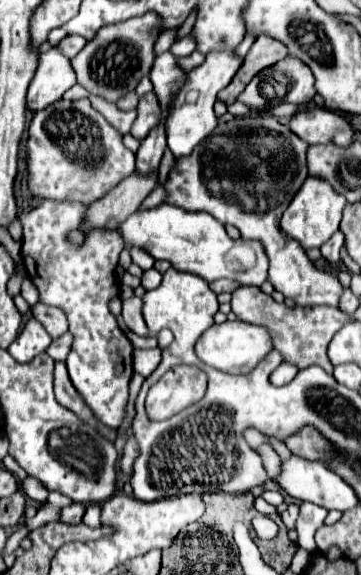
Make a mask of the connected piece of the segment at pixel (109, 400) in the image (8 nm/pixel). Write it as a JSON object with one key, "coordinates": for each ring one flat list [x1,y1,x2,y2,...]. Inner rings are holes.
{"coordinates":[[42,199,32,211,22,213,18,217,22,223,22,259,24,259,28,277,32,279,32,283,36,285,40,293,40,303,60,307,68,317,74,343,68,353,66,367,76,391,84,397,88,407,104,425,118,429,118,425,124,419,124,407,128,401,128,383,134,373,132,371,132,343,120,331,108,307,108,303,114,297,120,297,116,267,118,267,118,255,124,249,124,241,116,229,84,229,86,209,88,207,84,203,70,203,70,201,58,203,52,199],[72,231,80,231,84,235,84,241,80,245,68,239]]}

